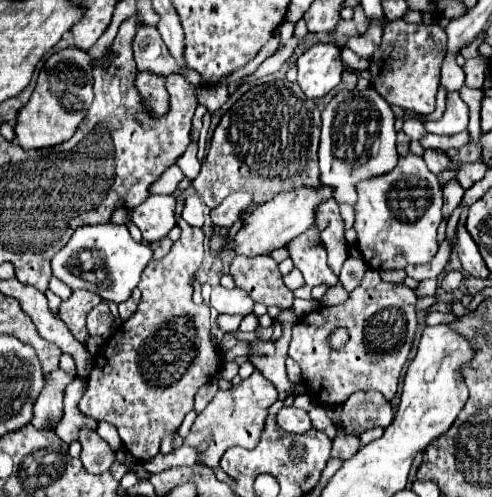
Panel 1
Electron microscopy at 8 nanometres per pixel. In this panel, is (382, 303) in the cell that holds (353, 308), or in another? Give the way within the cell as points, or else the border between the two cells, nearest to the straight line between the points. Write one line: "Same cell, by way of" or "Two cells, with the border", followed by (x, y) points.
Same cell, by way of (369, 310)

